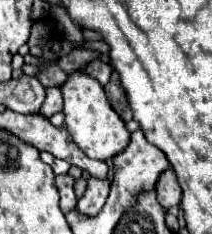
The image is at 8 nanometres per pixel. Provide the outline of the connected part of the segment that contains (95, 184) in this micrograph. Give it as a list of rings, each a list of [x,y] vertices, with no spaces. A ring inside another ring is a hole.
[[[89,177],[87,181],[87,191],[85,195],[77,201],[77,209],[85,215],[97,215],[109,195],[109,179],[93,179]]]

